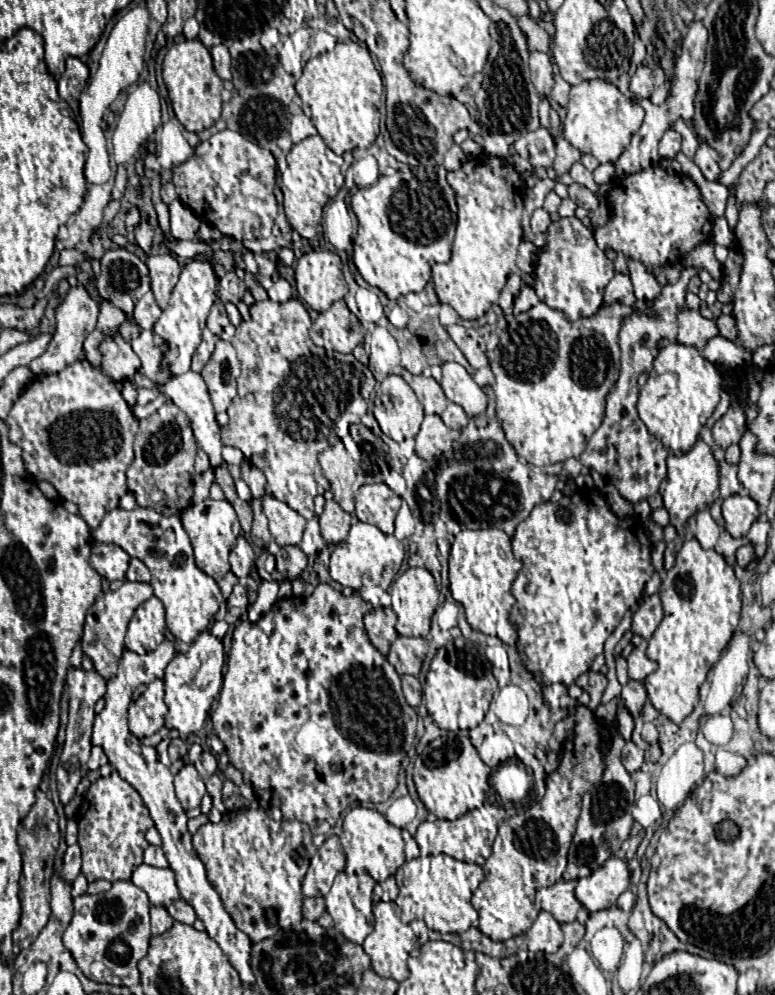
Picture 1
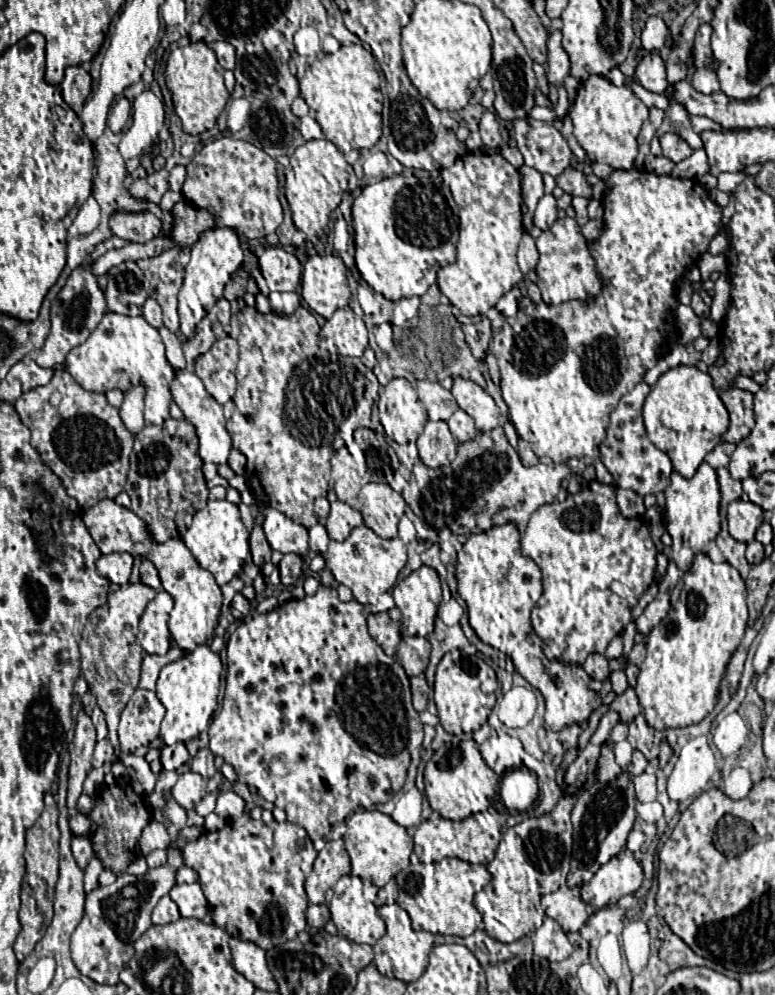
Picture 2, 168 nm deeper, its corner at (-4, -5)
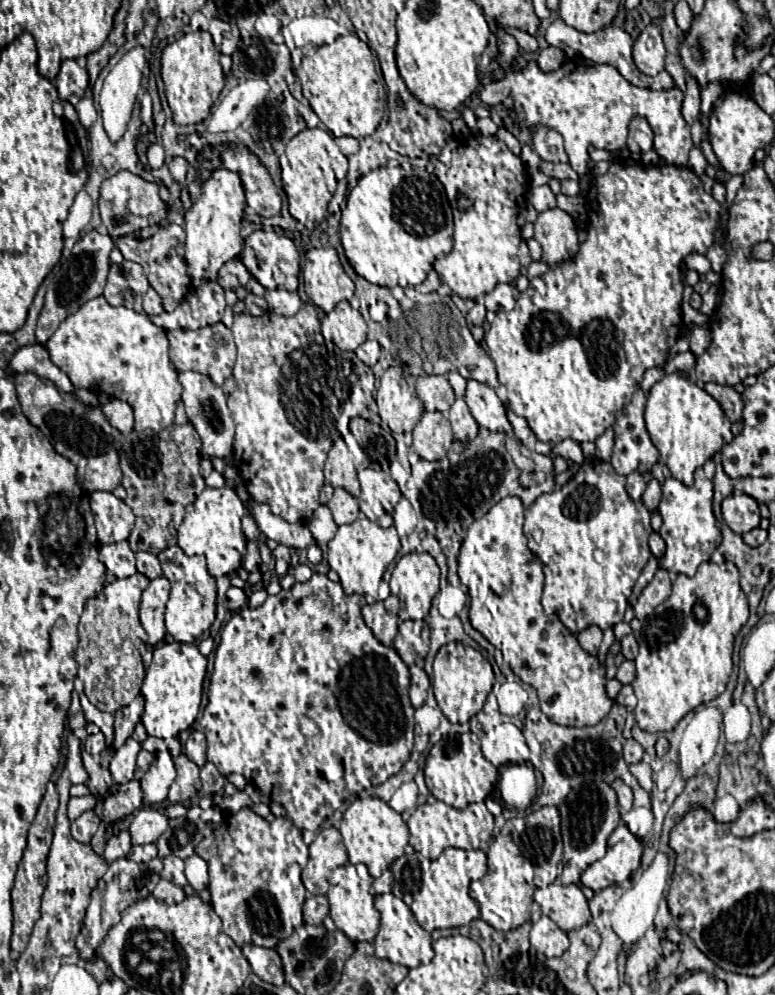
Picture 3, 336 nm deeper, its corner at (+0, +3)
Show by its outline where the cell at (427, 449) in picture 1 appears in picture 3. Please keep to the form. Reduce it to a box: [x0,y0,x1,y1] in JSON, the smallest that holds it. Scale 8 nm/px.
[412,413,452,461]

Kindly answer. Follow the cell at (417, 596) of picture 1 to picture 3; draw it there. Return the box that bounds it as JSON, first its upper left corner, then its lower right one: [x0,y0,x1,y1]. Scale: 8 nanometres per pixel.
[390,553,440,621]

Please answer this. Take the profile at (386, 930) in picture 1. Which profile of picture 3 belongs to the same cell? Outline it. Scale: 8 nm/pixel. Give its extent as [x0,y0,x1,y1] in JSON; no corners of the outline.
[374,893,432,969]

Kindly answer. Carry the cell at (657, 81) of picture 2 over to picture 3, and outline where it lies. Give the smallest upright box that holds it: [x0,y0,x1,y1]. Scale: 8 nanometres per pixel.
[634,21,666,77]

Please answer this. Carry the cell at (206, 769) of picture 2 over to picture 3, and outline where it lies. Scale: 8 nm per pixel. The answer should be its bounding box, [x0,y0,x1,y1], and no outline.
[184,731,207,767]

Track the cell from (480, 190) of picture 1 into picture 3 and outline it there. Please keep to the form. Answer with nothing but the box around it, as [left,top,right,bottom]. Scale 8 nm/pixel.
[430,135,526,299]

